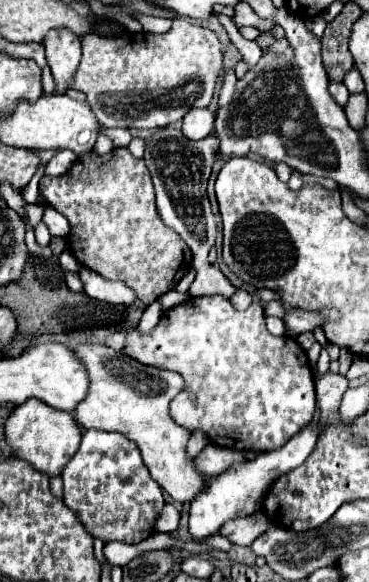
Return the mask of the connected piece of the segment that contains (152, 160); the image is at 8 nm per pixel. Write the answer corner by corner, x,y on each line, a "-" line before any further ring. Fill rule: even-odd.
157,129
151,137
145,139
145,155
143,161
153,177
155,193
157,193
157,211
161,219
175,229
181,239
189,245
193,253
191,267
197,271
193,287
189,287
191,297
199,295
223,295
229,299
236,288
231,281
221,273
218,266
208,261
210,249
216,240
216,221
211,213
211,205
207,199
207,179
211,173
211,161
215,159
215,137
207,137
203,141
183,139
183,133
177,129
-
203,171
203,173
201,173

